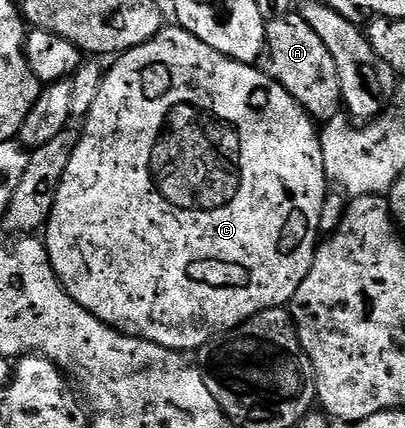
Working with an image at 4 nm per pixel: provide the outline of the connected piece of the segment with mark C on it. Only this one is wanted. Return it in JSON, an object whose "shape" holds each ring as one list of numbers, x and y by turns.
{"shape":[[162,28,161,32,156,33,150,41,134,49,128,49,114,60,117,62,113,66,111,64,108,66,103,79,103,87,99,87,99,95,95,98,95,103,91,103,89,116,83,121,79,143,67,163,67,171,63,171,63,179,57,188,53,210,49,220,43,226,43,240,55,275,61,280,61,286,67,291,67,295,71,295,71,299,75,299,75,303,79,303,79,307,91,311,91,315,99,318,104,325,109,325,127,337,137,337,141,341,150,341,159,347,167,347,168,349,196,351,205,346,213,337,218,337,221,333,234,329,236,325,242,325,247,319,251,319,257,313,262,313,264,309,279,309,288,306,295,291,299,291,299,283,303,283,303,279,307,279,307,271,311,271,313,255,319,244,320,212,327,196,327,188,325,189,327,178,323,167,323,147,321,146,321,134,318,126,307,110,274,77,270,77,268,72,262,70,260,73,256,64,244,65,227,55,219,55,219,51,215,51,215,47,207,47,207,43,203,43,196,35,188,33,183,28,172,28]]}

